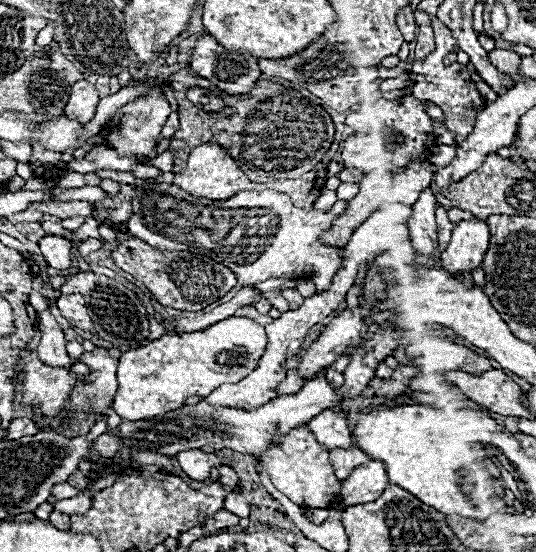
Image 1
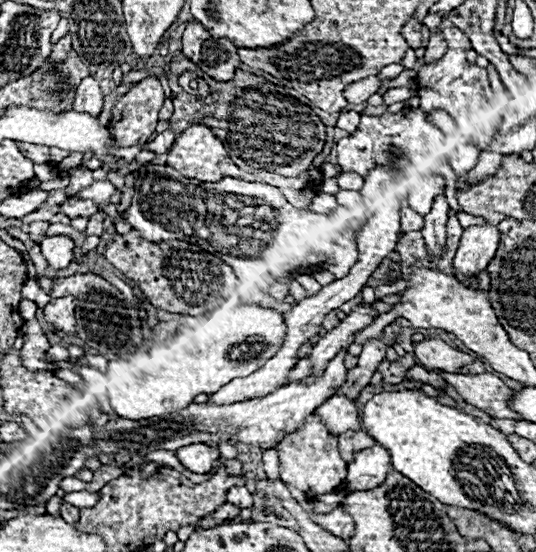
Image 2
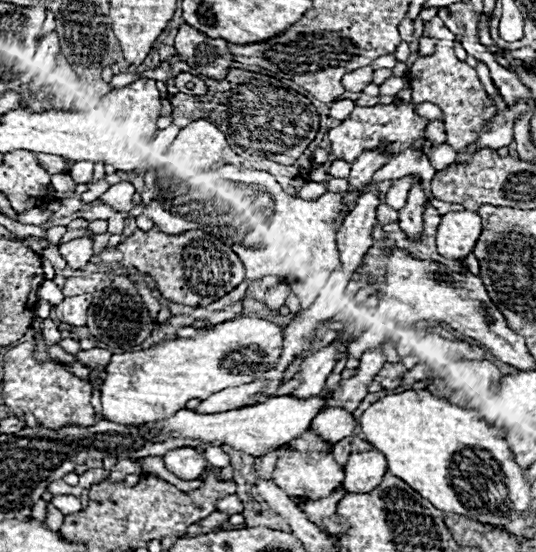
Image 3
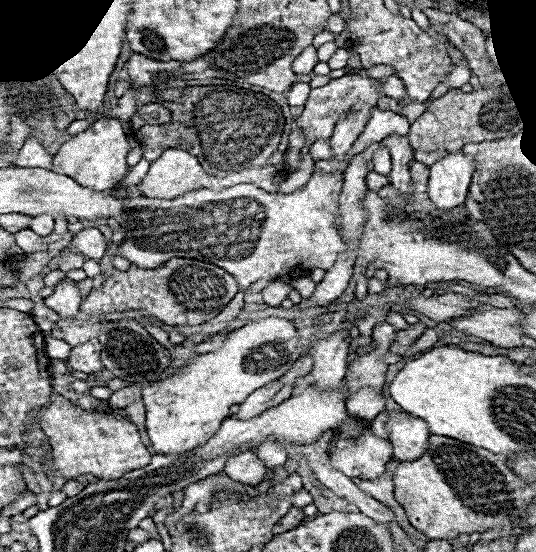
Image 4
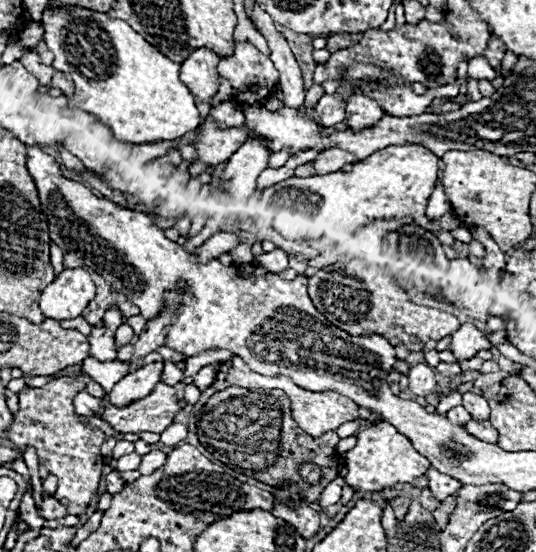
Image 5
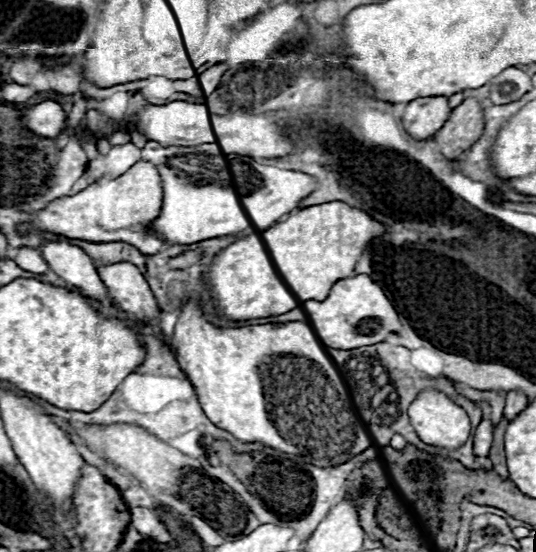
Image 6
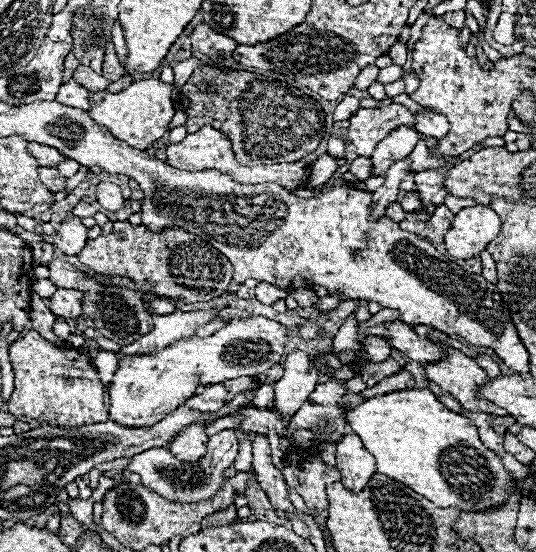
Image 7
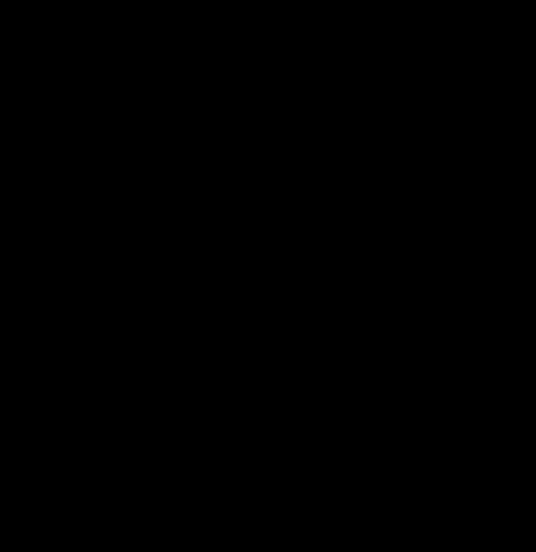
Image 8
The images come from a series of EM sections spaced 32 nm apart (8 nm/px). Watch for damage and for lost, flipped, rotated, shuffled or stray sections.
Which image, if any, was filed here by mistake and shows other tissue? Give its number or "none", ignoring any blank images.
6

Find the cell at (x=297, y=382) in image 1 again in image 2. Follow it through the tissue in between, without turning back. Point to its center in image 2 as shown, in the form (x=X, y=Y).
(x=304, y=368)

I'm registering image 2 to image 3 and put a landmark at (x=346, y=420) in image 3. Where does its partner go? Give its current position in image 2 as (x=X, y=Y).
(x=347, y=412)

